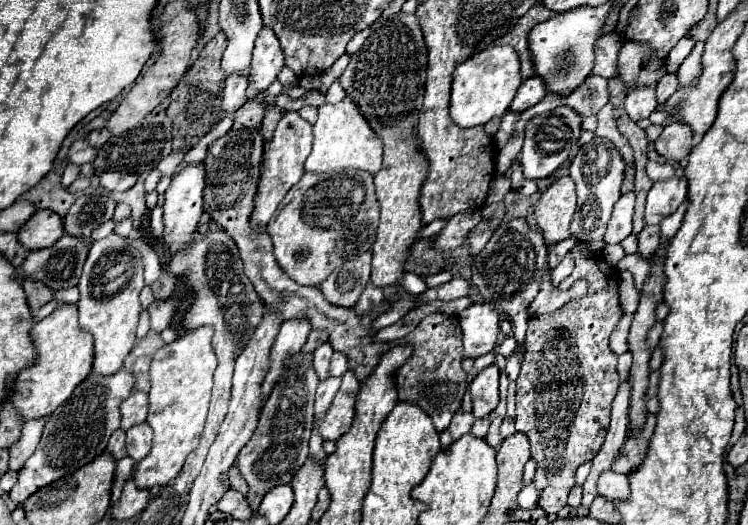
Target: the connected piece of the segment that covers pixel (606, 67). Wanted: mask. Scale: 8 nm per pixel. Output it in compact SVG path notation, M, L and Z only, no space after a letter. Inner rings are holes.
M616 32L602 34L594 44L594 68L592 72L602 78L614 78L616 74L616 54L622 48L622 38Z

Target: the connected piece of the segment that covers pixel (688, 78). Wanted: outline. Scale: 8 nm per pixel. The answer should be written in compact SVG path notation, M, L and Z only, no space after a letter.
M696 42L696 46L692 48L692 52L686 56L686 60L680 64L678 72L680 72L680 84L682 86L684 82L692 82L694 76L698 74L700 70L700 56L702 56L702 50L704 50L704 42Z

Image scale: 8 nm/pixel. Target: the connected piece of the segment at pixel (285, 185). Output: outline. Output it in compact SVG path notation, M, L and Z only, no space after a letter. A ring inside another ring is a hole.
M286 112L284 118L278 122L278 126L272 134L272 142L268 144L266 154L264 154L264 170L260 176L254 214L252 214L254 228L268 224L270 216L274 214L278 204L282 202L284 194L300 180L300 176L304 174L302 164L308 158L310 150L312 150L312 124L306 122L304 118L300 118L298 112Z

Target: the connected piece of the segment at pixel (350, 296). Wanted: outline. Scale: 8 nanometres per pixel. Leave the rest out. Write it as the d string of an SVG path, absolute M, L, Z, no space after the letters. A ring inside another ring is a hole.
M370 252L336 268L318 288L322 296L334 306L354 306L368 284L370 276Z

